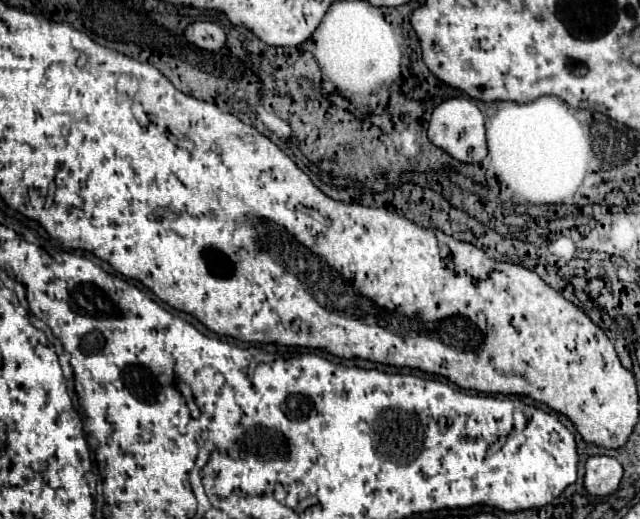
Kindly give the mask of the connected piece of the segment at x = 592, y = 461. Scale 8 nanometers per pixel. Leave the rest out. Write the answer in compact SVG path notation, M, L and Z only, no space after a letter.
M590 457L586 461L586 475L584 475L584 487L590 495L606 497L614 493L622 479L622 465L614 457Z

